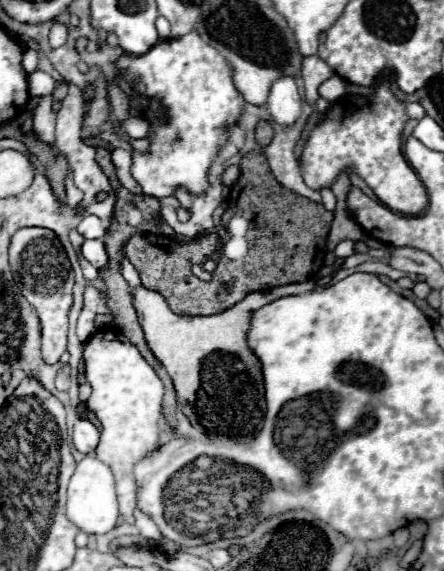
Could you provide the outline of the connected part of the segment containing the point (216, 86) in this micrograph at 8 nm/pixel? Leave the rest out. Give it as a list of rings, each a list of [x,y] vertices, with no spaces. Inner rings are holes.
[[[187,33],[179,39],[159,41],[145,55],[123,55],[117,59],[115,67],[119,75],[127,83],[131,83],[133,91],[159,103],[161,107],[161,111],[149,123],[149,149],[131,151],[131,175],[141,185],[143,193],[163,199],[175,197],[175,191],[183,187],[191,195],[203,195],[209,189],[209,167],[217,157],[221,145],[227,141],[231,127],[239,121],[239,115],[243,115],[245,111],[245,99],[235,89],[231,65],[227,65],[223,55],[215,47],[207,45],[197,33]]]

